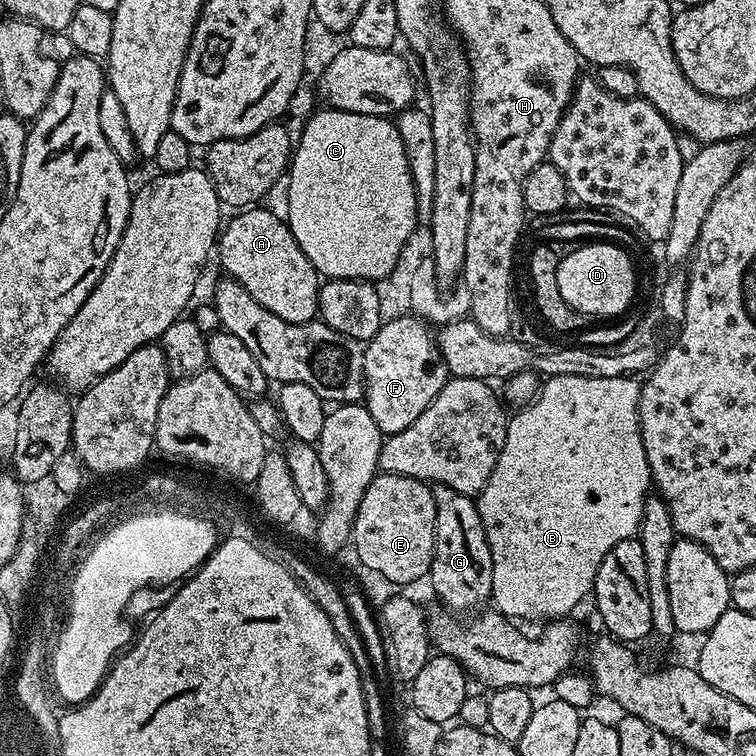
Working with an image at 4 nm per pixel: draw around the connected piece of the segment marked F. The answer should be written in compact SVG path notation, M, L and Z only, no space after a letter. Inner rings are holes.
M407 315L389 324L388 321L381 323L378 334L367 341L364 349L366 412L384 434L409 427L439 395L450 377L437 337L428 333L429 325L415 315Z

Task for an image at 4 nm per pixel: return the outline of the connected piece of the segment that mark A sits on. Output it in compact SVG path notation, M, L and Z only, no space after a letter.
M244 210L233 224L225 223L218 236L218 256L220 252L220 264L225 268L231 279L238 281L254 299L278 318L282 318L287 324L307 324L310 320L317 319L320 306L321 277L315 268L309 264L306 254L292 239L292 232L286 226L283 219L275 220L276 216L270 212L252 212L256 210Z

